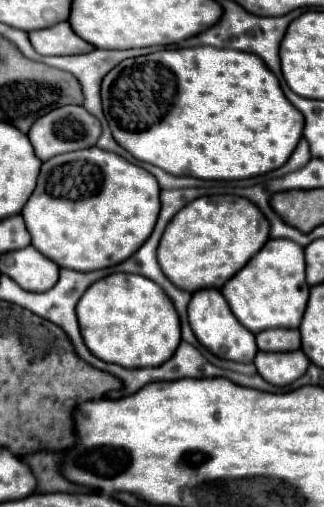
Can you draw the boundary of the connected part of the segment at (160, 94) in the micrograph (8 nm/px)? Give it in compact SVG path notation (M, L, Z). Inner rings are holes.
M195 46L195 48L173 48L173 50L159 50L147 56L139 58L129 58L117 64L109 74L103 78L101 84L101 98L103 98L103 112L109 122L109 128L113 132L113 138L117 140L119 146L123 146L135 160L153 164L163 168L169 174L177 176L187 176L187 168L191 176L203 178L203 180L243 180L251 176L265 174L269 170L275 170L283 166L289 156L293 154L301 134L303 134L303 114L299 110L293 110L293 104L285 98L279 80L273 76L273 72L267 70L265 62L257 58L255 54L245 54L239 50L217 50L213 46Z

